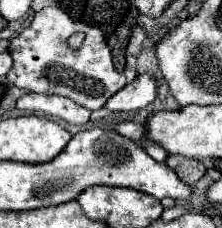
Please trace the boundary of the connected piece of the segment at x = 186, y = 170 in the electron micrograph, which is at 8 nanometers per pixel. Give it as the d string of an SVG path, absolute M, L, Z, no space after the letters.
M169 155L165 161L177 175L181 181L185 181L187 185L197 183L203 175L205 175L205 165L201 161L195 159L187 159L181 155Z

